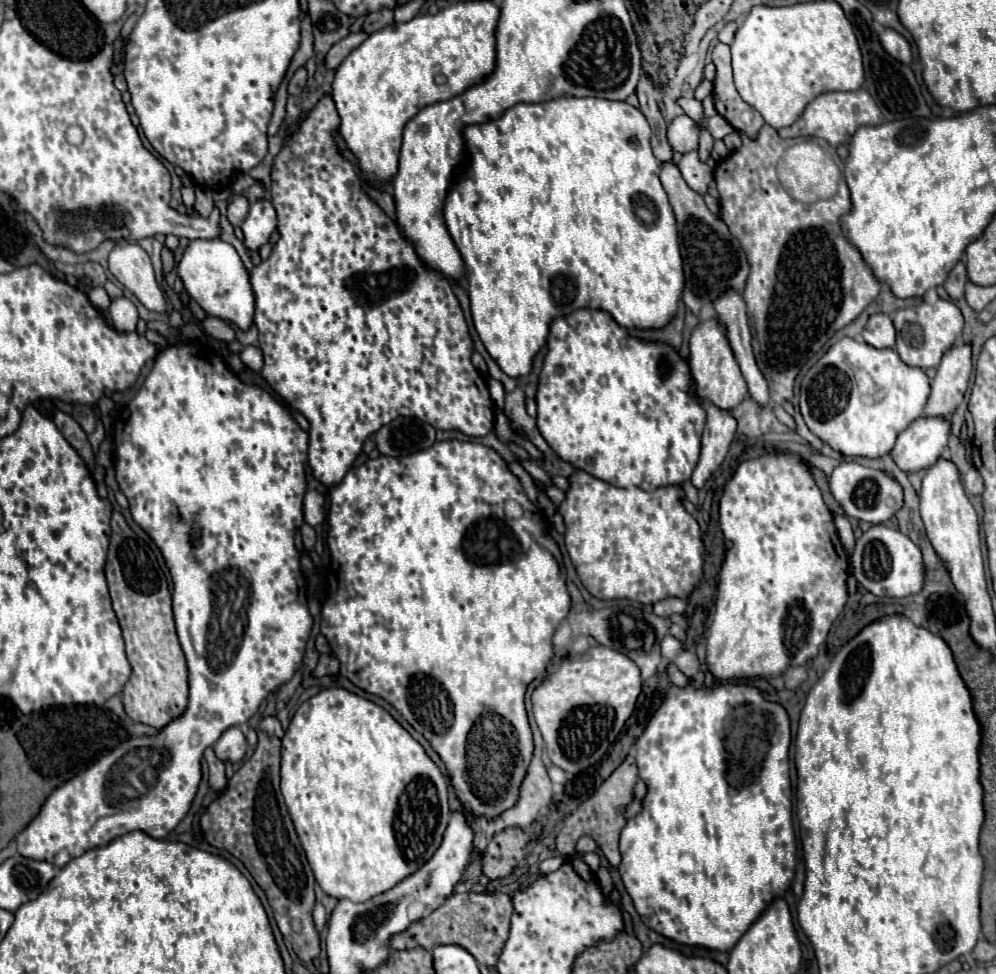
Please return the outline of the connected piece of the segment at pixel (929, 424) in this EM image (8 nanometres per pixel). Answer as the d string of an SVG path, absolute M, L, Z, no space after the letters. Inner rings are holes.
M919 416L913 420L895 442L891 452L897 466L905 472L917 472L941 456L951 436L951 420L941 416Z

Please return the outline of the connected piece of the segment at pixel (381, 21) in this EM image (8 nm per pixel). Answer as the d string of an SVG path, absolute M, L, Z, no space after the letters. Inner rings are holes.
M383 8L383 10L377 10L373 14L369 14L365 18L365 24L363 24L363 30L365 32L375 32L375 30L381 30L385 26L393 24L393 10L391 8Z

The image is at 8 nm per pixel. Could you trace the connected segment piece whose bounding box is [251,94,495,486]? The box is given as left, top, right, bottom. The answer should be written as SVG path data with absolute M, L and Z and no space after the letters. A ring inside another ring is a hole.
M325 94L315 108L311 108L305 118L295 126L295 132L289 134L281 152L273 160L271 168L271 202L279 216L279 240L271 250L267 262L261 262L251 270L251 284L255 290L255 326L259 330L259 348L263 352L265 364L261 368L261 378L293 408L297 408L309 420L309 454L307 462L311 466L311 474L325 486L337 486L345 472L351 468L359 452L363 450L363 442L367 436L375 434L381 426L389 424L397 416L415 416L423 422L431 422L431 426L441 430L461 430L467 436L485 436L493 430L495 422L495 404L487 392L485 380L471 364L473 340L469 336L467 322L463 318L463 310L453 294L451 284L433 270L427 270L423 262L419 262L413 246L401 236L395 228L395 222L379 208L379 204L363 190L361 178L355 172L353 164L341 156L337 142L333 140L333 132L339 130L339 114L331 94Z

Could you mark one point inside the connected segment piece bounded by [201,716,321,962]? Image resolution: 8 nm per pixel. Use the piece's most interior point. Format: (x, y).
(250, 820)

